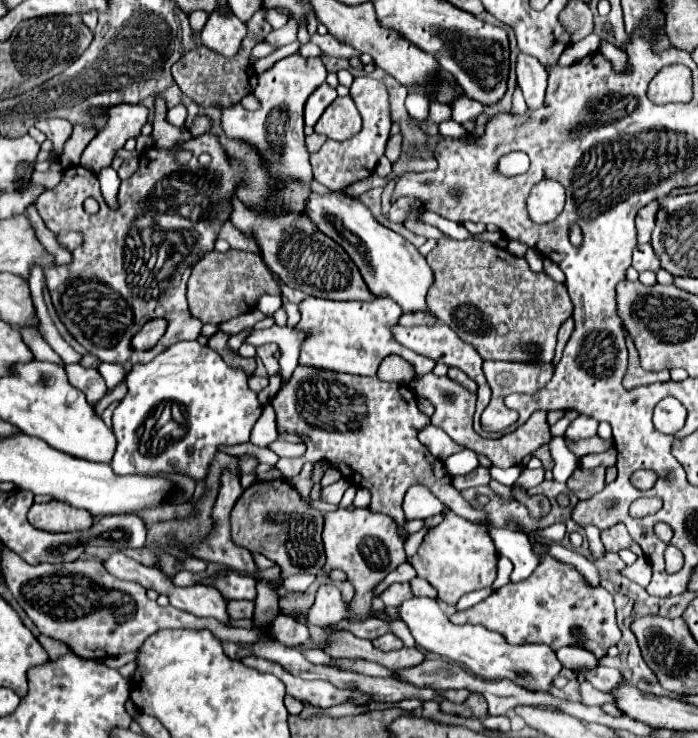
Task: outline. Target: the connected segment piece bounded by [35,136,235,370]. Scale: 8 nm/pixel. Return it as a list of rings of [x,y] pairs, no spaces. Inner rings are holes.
[[[197,136],[183,146],[187,150],[193,150],[193,158],[185,168],[173,162],[173,152],[163,152],[157,148],[145,150],[139,156],[139,170],[131,178],[121,182],[121,188],[117,192],[117,202],[119,202],[117,208],[107,206],[95,172],[83,166],[71,166],[63,170],[61,182],[53,190],[43,192],[35,204],[39,216],[43,218],[45,226],[51,232],[79,232],[83,236],[83,244],[77,250],[73,250],[73,260],[69,264],[49,266],[43,270],[59,320],[89,354],[97,356],[101,362],[121,362],[125,370],[135,362],[147,362],[155,358],[163,348],[179,340],[195,340],[201,334],[201,322],[195,316],[191,316],[187,308],[187,298],[185,298],[187,278],[191,274],[195,260],[199,260],[203,252],[213,250],[217,232],[229,216],[231,210],[229,200],[235,194],[235,184],[233,184],[233,168],[225,152],[219,148],[215,136]],[[203,152],[211,156],[211,164],[207,168],[199,166],[197,162],[197,158]],[[91,196],[99,202],[99,212],[89,216],[83,210],[83,202]],[[131,198],[147,198],[147,204],[141,214],[137,214],[137,208],[131,206]],[[151,318],[167,318],[169,330],[155,348],[147,352],[137,352],[131,346],[131,340]]]

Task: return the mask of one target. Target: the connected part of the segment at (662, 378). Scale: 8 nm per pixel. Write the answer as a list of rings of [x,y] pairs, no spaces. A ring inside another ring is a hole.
[[[627,336],[627,350],[629,350],[629,370],[623,378],[623,386],[625,388],[635,388],[641,384],[651,384],[651,382],[667,382],[671,380],[671,370],[659,370],[659,372],[645,372],[639,366],[639,354],[637,348],[633,346],[633,340]]]

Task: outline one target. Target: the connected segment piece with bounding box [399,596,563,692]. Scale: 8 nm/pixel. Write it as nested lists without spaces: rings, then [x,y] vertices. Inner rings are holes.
[[[413,596],[405,600],[399,606],[401,620],[409,626],[415,642],[439,656],[445,656],[465,670],[469,670],[475,676],[481,676],[485,680],[493,678],[505,678],[515,684],[519,684],[525,690],[531,692],[549,692],[553,678],[559,676],[561,672],[561,662],[557,660],[555,652],[549,646],[543,644],[523,644],[523,646],[513,646],[499,632],[491,632],[483,626],[475,624],[465,624],[465,626],[455,626],[449,622],[449,618],[441,612],[439,604],[435,598],[429,596]]]

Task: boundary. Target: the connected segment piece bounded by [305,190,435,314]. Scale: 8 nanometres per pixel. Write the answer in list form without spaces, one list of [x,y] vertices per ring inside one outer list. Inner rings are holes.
[[[311,192],[305,204],[305,212],[315,220],[319,230],[327,236],[331,236],[337,244],[345,248],[345,252],[351,256],[355,266],[359,268],[369,292],[377,298],[391,298],[399,304],[403,314],[413,312],[425,312],[429,314],[427,306],[427,292],[433,286],[435,278],[431,268],[427,266],[425,258],[419,254],[419,250],[407,242],[403,236],[395,234],[393,230],[381,226],[367,206],[363,206],[359,200],[345,196],[339,192],[329,192],[325,196],[319,196]]]

